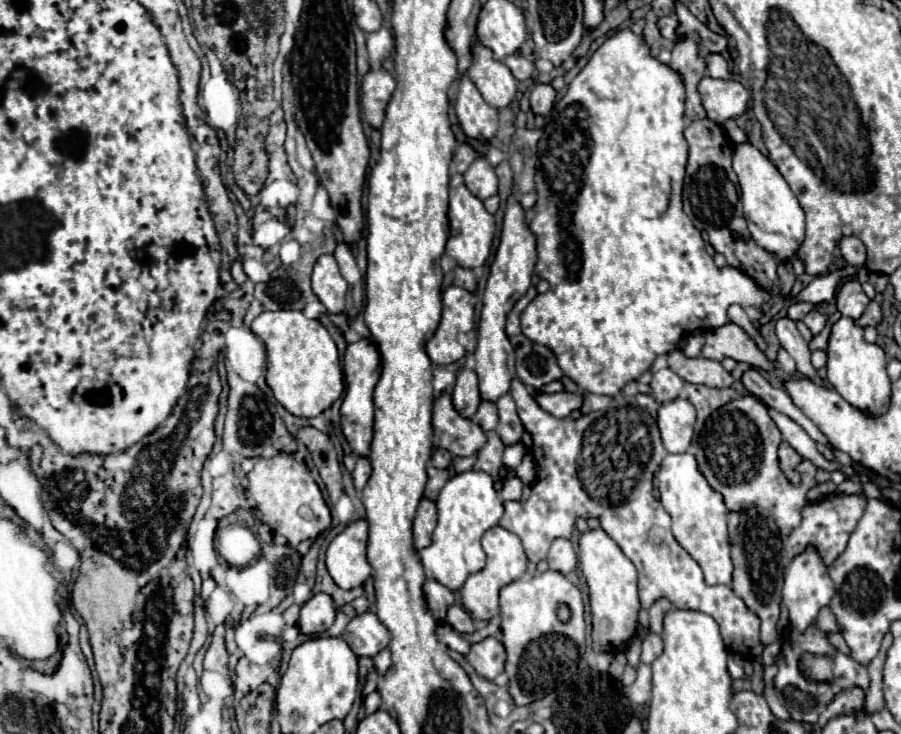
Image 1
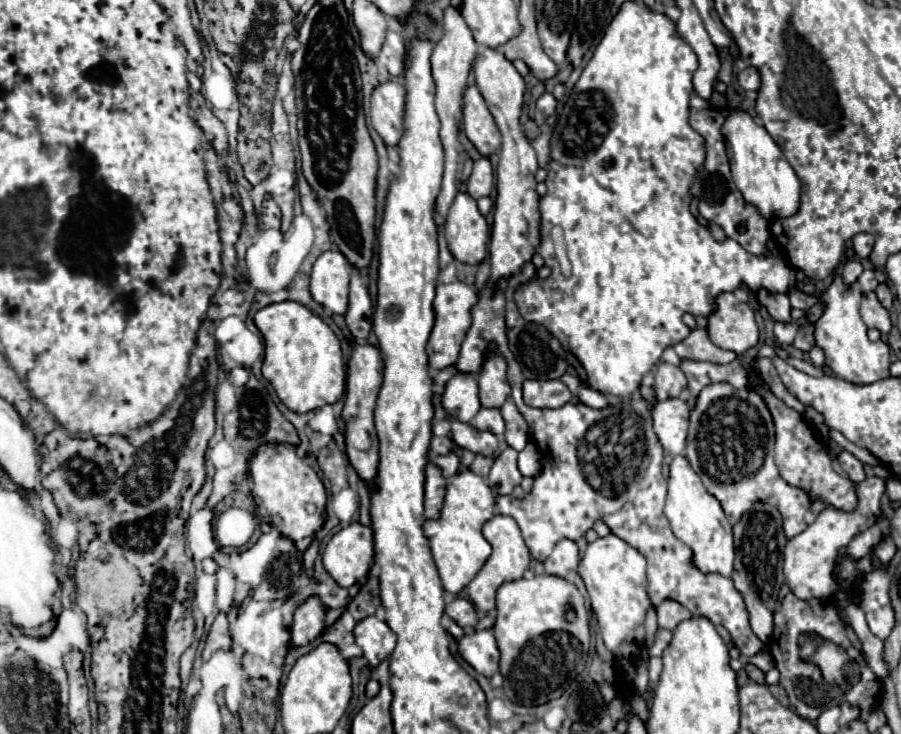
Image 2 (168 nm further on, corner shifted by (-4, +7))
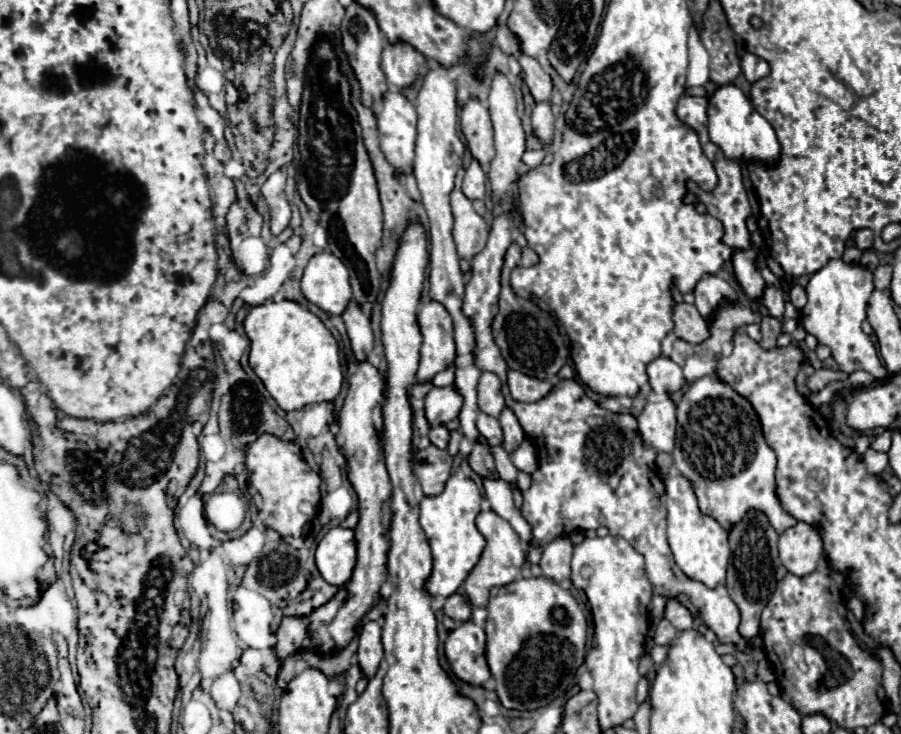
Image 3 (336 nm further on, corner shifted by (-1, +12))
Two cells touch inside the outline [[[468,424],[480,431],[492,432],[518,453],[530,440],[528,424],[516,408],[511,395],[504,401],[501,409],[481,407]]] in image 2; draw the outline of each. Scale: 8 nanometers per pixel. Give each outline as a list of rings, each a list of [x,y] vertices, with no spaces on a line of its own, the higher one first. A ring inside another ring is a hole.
[[[511,395],[507,397],[507,401],[504,401],[500,411],[505,425],[502,440],[504,440],[508,447],[513,448],[513,450],[519,453],[525,448],[527,441],[530,440],[528,424],[518,408],[516,408]]]
[[[481,407],[468,424],[474,425],[474,428],[480,431],[492,432],[500,439],[503,438],[505,425],[500,409]]]

